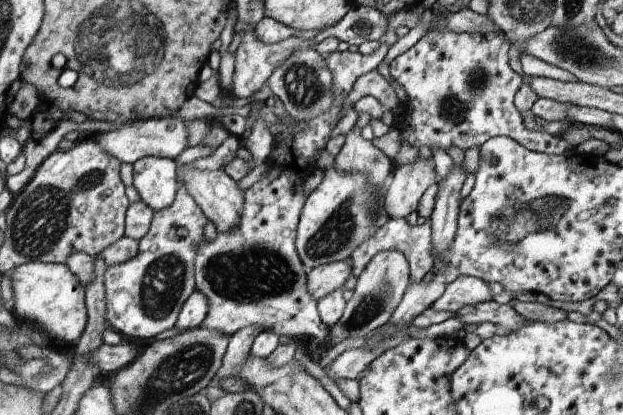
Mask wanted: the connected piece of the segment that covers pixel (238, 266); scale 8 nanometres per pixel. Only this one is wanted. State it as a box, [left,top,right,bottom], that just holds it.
[195,43,388,347]

